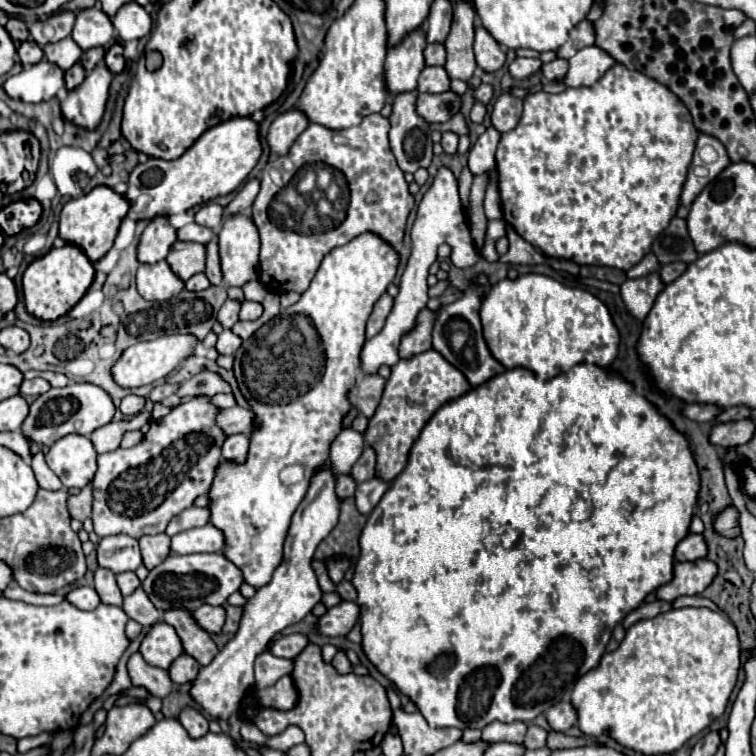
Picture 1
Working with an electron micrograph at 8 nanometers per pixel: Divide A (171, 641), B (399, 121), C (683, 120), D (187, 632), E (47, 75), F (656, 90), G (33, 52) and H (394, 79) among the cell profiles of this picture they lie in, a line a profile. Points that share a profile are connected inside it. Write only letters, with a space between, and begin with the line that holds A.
A
B
C F
D
E
G
H

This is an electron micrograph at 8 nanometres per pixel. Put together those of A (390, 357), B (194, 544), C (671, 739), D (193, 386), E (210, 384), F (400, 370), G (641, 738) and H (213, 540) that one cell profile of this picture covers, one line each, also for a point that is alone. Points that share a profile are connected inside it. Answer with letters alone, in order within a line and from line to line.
A
B H
C G
D E
F

